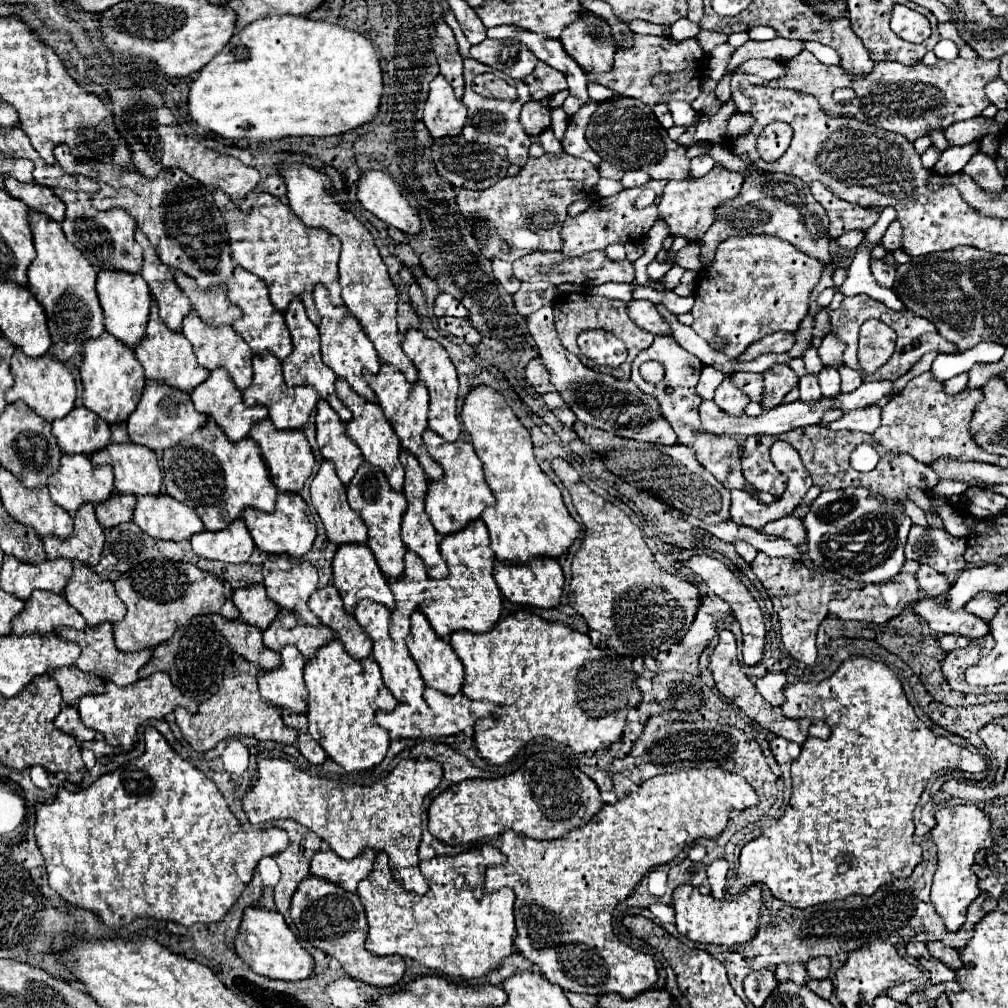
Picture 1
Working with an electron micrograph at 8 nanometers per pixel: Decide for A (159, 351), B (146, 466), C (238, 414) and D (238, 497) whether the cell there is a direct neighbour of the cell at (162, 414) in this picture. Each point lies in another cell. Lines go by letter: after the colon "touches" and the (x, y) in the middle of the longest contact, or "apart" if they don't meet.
A: touches (169, 387)
B: touches (141, 445)
C: touches (195, 407)
D: touches (188, 437)

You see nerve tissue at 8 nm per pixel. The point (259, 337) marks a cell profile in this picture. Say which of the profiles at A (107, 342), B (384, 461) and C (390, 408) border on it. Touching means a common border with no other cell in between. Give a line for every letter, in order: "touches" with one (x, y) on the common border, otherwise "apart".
A: apart
B: apart
C: apart

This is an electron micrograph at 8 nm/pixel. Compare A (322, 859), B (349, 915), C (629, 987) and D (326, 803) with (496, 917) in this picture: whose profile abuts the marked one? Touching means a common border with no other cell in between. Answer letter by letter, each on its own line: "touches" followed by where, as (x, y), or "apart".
A: touches (369, 873)
B: touches (368, 929)
C: touches (501, 888)
D: touches (399, 883)

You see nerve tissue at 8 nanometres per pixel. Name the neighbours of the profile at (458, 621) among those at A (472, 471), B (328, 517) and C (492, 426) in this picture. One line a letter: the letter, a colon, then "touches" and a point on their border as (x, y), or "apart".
A: touches (462, 529)
B: apart
C: touches (488, 538)

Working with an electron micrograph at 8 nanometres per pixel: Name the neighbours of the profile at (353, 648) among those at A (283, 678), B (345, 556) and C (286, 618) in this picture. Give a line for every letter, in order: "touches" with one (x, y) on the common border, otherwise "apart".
A: apart
B: touches (341, 599)
C: touches (330, 628)

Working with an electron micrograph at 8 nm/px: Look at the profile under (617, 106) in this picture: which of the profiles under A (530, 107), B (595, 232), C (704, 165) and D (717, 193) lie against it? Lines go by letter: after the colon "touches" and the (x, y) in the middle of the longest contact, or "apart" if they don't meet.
A: apart
B: touches (659, 178)
C: touches (689, 167)
D: touches (678, 179)

